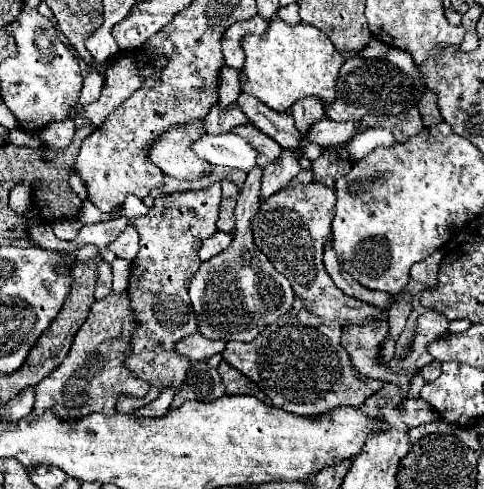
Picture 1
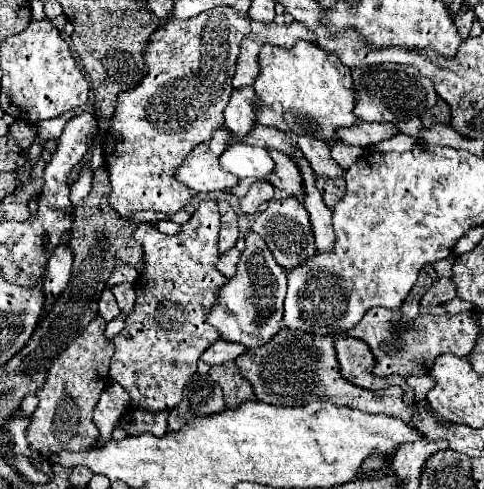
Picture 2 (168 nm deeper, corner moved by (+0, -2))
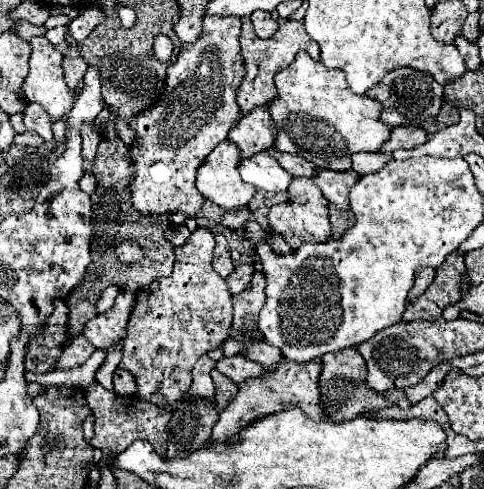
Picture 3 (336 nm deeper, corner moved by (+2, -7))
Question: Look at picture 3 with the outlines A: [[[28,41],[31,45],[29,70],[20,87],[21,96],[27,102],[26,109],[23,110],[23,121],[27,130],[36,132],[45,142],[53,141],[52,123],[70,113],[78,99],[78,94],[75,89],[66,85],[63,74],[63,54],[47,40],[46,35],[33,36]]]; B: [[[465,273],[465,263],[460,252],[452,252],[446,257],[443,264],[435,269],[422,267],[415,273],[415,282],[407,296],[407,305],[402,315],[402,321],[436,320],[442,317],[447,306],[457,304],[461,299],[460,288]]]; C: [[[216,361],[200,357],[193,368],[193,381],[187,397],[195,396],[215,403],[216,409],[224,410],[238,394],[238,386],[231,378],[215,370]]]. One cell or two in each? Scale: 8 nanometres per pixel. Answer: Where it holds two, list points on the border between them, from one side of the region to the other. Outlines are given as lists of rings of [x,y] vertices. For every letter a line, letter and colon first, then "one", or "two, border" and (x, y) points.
A: two, border (27, 104), (37, 103), (45, 111), (51, 123)
B: two, border (435, 269), (434, 277), (429, 285), (415, 300), (407, 303)
C: two, border (214, 369), (209, 374), (213, 381), (213, 400), (215, 402)

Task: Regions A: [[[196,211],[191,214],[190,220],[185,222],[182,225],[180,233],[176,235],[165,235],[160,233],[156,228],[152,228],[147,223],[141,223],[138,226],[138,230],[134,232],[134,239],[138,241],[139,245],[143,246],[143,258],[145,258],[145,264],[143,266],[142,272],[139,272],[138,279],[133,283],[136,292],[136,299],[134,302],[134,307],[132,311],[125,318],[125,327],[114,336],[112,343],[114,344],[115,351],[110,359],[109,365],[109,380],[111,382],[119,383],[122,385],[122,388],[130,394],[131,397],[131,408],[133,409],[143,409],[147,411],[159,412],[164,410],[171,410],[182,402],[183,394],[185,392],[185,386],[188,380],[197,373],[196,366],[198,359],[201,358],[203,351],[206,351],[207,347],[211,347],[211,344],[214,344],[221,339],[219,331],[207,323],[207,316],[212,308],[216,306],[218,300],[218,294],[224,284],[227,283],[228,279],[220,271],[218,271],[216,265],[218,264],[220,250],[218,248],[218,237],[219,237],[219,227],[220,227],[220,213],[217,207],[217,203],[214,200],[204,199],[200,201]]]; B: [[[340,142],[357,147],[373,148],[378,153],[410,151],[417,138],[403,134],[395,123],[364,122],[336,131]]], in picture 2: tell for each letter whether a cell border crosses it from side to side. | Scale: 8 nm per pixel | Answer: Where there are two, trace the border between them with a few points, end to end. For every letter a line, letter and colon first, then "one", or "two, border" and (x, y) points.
A: one
B: two, border (401, 132), (381, 140), (373, 147)

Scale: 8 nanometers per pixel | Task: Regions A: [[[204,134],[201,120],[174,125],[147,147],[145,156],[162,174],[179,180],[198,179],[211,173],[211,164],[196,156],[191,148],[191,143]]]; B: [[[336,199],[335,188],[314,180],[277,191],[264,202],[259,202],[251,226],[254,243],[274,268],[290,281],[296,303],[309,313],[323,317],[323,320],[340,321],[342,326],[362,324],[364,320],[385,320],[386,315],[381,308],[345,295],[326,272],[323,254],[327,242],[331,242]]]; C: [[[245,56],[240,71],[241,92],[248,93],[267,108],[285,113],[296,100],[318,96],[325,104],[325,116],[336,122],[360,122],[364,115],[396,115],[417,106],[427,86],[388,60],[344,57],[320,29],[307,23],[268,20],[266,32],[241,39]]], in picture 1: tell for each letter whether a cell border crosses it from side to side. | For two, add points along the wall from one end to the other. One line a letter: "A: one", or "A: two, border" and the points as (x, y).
A: one
B: one
C: two, border (343, 59), (334, 85), (334, 99), (325, 105)

